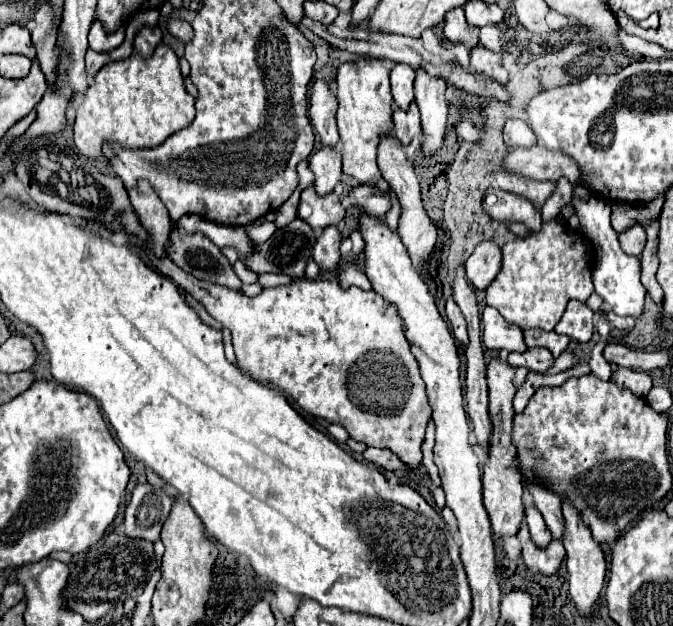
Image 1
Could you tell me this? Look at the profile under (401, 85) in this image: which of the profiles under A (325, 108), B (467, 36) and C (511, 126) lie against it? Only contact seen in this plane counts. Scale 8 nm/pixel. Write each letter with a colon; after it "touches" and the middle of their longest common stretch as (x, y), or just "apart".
A: apart
B: apart
C: apart

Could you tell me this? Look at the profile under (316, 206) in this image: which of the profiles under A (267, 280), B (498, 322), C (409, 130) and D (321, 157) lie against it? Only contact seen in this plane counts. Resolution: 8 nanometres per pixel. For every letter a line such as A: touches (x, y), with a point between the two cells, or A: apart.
A: apart
B: apart
C: apart
D: touches (320, 195)

